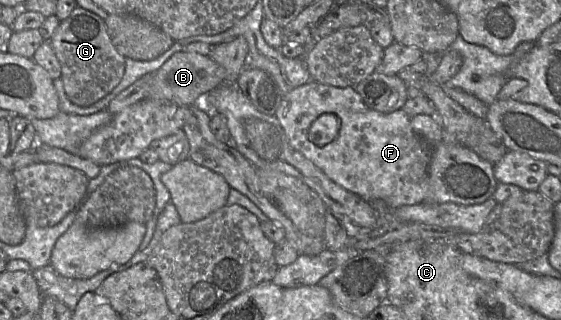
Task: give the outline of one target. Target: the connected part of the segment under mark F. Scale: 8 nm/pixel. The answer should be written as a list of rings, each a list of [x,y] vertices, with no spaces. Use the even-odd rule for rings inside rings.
[[[311,80],[285,94],[274,116],[284,130],[289,145],[347,191],[368,202],[382,200],[393,210],[425,201],[432,146],[413,131],[411,118],[403,109],[381,113],[369,108],[353,87],[340,88]],[[326,113],[335,114],[340,119],[339,132],[329,144],[317,146],[309,140],[309,128],[319,116]]]

